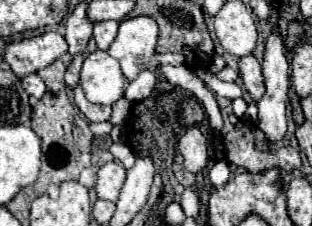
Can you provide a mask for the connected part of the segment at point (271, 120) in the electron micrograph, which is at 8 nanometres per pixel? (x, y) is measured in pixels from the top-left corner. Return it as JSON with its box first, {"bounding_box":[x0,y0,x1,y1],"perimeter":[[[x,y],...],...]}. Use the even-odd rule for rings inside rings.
{"bounding_box":[256,32,288,138],"perimeter":[[[270,32],[264,48],[264,84],[266,94],[256,104],[256,126],[266,132],[266,138],[282,138],[286,134],[286,104],[288,104],[288,60],[284,56],[284,44],[278,32]]]}

